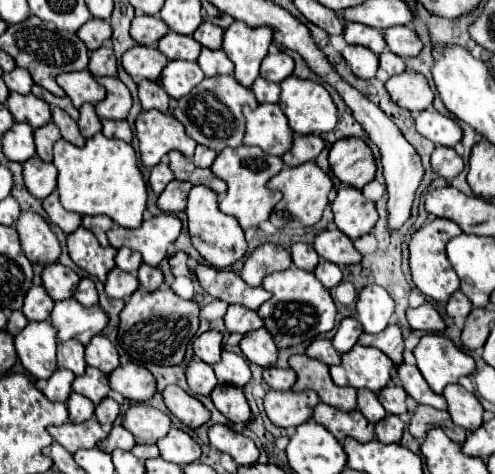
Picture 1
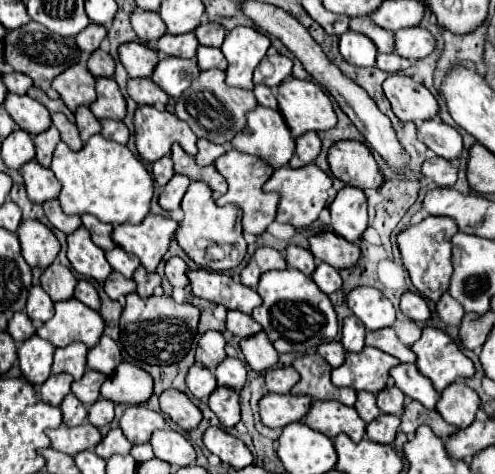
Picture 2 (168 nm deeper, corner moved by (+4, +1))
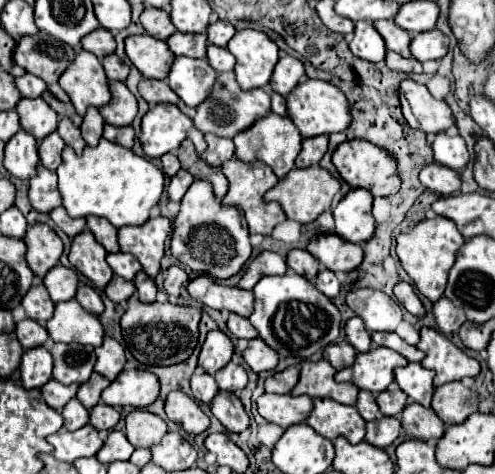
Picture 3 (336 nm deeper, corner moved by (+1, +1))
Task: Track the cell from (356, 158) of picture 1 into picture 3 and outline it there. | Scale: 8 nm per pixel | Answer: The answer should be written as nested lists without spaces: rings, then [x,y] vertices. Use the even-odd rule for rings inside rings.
[[[348,140],[342,142],[336,152],[332,154],[332,162],[342,176],[344,182],[348,182],[352,188],[366,188],[372,192],[372,196],[392,196],[400,190],[400,176],[398,166],[394,164],[394,158],[390,158],[390,152],[368,142],[368,140]]]

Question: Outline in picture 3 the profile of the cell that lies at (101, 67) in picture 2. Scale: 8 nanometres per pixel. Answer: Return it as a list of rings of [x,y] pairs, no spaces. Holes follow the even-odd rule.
[[[116,54],[106,56],[106,58],[102,60],[102,64],[104,64],[104,70],[106,70],[108,80],[120,80],[120,82],[124,82],[124,80],[128,78],[130,66],[128,66],[128,64],[124,64]]]

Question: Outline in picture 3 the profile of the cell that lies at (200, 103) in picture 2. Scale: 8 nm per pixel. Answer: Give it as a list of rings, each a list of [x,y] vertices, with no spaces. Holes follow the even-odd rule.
[[[220,72],[216,78],[216,86],[212,94],[202,102],[194,114],[194,124],[200,132],[212,132],[222,138],[234,138],[238,132],[250,128],[260,116],[270,114],[270,94],[264,88],[256,90],[242,90],[236,82],[234,72]]]

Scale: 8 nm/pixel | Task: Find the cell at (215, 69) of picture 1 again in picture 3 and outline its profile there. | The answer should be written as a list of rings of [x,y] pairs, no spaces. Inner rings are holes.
[[[208,44],[208,62],[218,72],[230,72],[230,70],[234,70],[234,64],[236,64],[236,60],[228,52],[228,48],[212,46],[212,44]]]

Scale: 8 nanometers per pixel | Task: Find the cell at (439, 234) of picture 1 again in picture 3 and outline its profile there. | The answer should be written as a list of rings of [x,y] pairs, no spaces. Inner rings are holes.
[[[436,216],[434,220],[424,220],[416,224],[410,232],[398,234],[396,236],[396,254],[406,270],[406,274],[412,278],[414,286],[422,296],[426,296],[430,302],[436,302],[442,298],[446,282],[448,282],[448,272],[454,266],[456,252],[464,244],[464,236],[458,232],[456,224],[448,218]]]

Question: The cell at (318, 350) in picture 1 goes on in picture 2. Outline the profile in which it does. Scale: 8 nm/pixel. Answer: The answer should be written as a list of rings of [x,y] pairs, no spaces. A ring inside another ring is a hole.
[[[325,342],[325,344],[319,344],[317,346],[317,354],[319,356],[323,356],[333,368],[337,368],[337,366],[341,366],[343,364],[343,360],[345,360],[345,350],[343,350],[343,346],[339,344],[339,342]]]

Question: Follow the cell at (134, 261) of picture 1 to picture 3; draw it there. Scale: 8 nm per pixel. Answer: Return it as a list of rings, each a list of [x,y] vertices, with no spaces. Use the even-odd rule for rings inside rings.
[[[116,252],[116,254],[108,254],[106,256],[106,262],[108,266],[112,268],[112,272],[124,280],[132,280],[136,276],[136,272],[142,270],[140,262],[132,256],[132,254],[126,254],[126,252]]]

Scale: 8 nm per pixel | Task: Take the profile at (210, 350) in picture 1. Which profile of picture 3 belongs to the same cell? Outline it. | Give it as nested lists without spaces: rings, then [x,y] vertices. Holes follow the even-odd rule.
[[[212,330],[208,332],[208,338],[200,350],[198,366],[208,374],[216,374],[230,362],[232,352],[232,340],[222,330]]]

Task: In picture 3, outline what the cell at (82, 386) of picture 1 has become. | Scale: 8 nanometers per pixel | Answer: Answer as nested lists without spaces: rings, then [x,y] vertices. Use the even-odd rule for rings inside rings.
[[[92,372],[90,380],[88,380],[86,384],[80,386],[76,398],[78,398],[78,400],[80,400],[80,402],[90,410],[90,408],[94,408],[94,406],[98,404],[100,394],[102,394],[102,390],[104,390],[108,384],[110,384],[110,380],[106,380],[106,378],[100,376],[98,372]]]

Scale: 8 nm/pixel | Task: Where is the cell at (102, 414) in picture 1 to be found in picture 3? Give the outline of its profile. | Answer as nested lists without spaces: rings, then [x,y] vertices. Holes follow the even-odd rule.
[[[98,402],[92,410],[90,410],[90,424],[96,430],[112,430],[120,420],[120,412],[104,402]]]

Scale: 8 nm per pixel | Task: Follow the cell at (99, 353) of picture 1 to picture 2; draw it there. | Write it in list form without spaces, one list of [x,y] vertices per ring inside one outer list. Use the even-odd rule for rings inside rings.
[[[101,336],[99,344],[93,346],[87,354],[87,366],[105,376],[109,376],[119,362],[121,362],[121,352],[109,336]]]

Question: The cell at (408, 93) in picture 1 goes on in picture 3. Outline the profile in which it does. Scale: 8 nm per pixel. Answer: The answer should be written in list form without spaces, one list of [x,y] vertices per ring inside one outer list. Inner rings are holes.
[[[404,80],[400,84],[400,104],[404,118],[414,130],[438,134],[456,124],[450,106],[444,100],[436,100],[424,84],[414,80]]]

